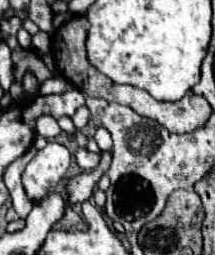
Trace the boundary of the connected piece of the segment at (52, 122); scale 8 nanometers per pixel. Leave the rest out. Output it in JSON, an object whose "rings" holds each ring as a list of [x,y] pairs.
{"rings":[[[40,115],[36,119],[36,131],[46,139],[54,139],[62,129],[58,127],[58,121],[52,115]]]}

